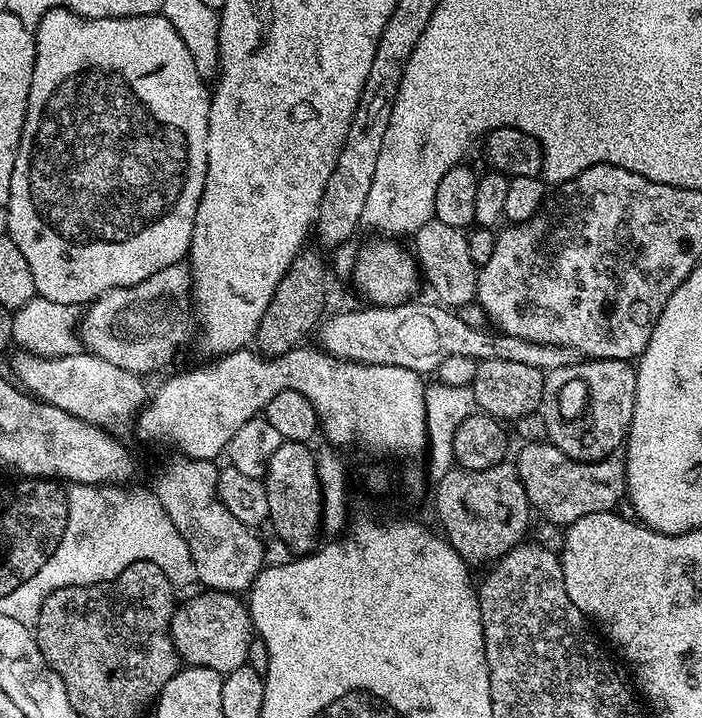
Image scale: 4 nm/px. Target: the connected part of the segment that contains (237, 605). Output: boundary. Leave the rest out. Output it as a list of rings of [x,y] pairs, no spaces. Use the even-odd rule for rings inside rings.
[[[200,590],[197,596],[192,596],[188,601],[181,603],[172,614],[170,621],[172,641],[176,652],[180,655],[185,665],[193,668],[209,668],[221,674],[227,674],[238,670],[238,666],[247,664],[247,651],[254,639],[252,615],[248,613],[247,603],[239,595],[231,592],[214,592]]]

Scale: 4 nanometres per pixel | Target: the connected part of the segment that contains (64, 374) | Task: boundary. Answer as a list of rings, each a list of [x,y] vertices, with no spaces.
[[[25,350],[17,353],[12,360],[15,379],[31,395],[113,434],[120,434],[145,407],[146,392],[144,396],[144,384],[140,381],[143,379],[130,370],[122,370],[122,366],[114,366],[114,362],[106,362],[106,358],[98,358],[93,352],[79,350],[62,357],[40,356]]]

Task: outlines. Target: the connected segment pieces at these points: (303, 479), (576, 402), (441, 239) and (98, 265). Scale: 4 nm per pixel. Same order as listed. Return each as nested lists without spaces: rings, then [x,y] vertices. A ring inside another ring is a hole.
[[[286,440],[274,454],[268,463],[266,473],[266,487],[270,498],[270,528],[276,531],[276,536],[293,555],[311,555],[319,545],[318,538],[322,533],[322,517],[324,514],[324,490],[320,487],[320,474],[317,468],[318,456],[311,452],[307,443],[298,440]]]
[[[584,358],[547,373],[538,409],[544,415],[547,439],[575,460],[604,460],[619,453],[628,439],[635,393],[636,369],[627,360]]]
[[[430,219],[414,233],[416,248],[414,254],[422,267],[426,284],[436,291],[435,299],[441,305],[453,310],[459,310],[469,305],[476,298],[476,273],[478,266],[474,258],[470,258],[468,237],[463,231],[454,226],[446,226],[446,222]]]
[[[52,8],[45,13],[40,23],[34,28],[34,35],[36,37],[34,78],[30,84],[30,98],[26,106],[26,122],[22,130],[18,154],[14,158],[14,174],[10,178],[10,202],[8,203],[8,227],[6,232],[18,246],[18,250],[22,250],[22,255],[26,258],[26,262],[30,262],[30,274],[34,274],[34,286],[36,287],[37,296],[50,299],[56,303],[87,306],[102,294],[122,286],[134,286],[138,282],[150,278],[150,274],[158,274],[158,270],[162,270],[166,266],[181,263],[189,255],[192,247],[195,218],[198,214],[202,192],[206,186],[206,170],[208,169],[206,138],[208,137],[212,97],[209,85],[200,77],[198,70],[194,70],[194,58],[190,58],[190,50],[186,50],[186,42],[182,42],[182,38],[178,38],[178,30],[174,30],[174,26],[170,26],[170,22],[163,14],[151,16],[106,16],[88,19],[86,16],[72,12],[68,8]]]

